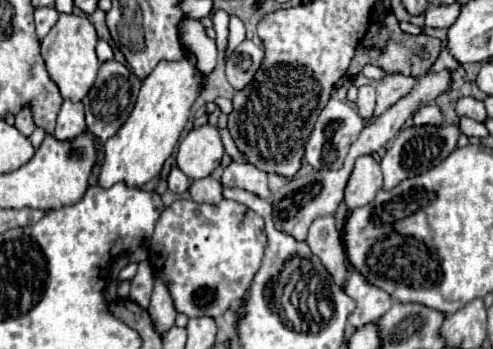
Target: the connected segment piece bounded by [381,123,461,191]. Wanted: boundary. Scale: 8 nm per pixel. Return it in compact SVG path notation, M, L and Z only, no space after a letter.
M445 123L445 125L421 125L421 127L413 125L409 129L403 129L395 137L391 149L381 159L381 169L383 169L383 175L385 175L383 189L391 191L403 179L407 179L411 175L419 175L419 173L439 165L443 159L447 159L455 151L459 135L461 135L459 125L449 125L449 123Z

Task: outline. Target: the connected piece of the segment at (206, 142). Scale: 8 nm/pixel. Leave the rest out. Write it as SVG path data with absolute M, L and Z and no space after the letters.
M203 125L185 135L177 149L177 167L189 179L201 179L211 175L223 157L223 143L217 127Z

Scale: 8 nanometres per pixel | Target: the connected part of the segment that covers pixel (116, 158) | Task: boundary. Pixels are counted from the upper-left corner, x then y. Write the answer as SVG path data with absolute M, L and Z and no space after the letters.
M185 49L179 61L161 61L141 83L137 103L125 125L105 143L105 159L101 163L99 185L111 187L125 181L129 187L143 187L159 177L165 159L175 151L181 131L187 125L191 105L207 85L207 75L199 71L197 57Z

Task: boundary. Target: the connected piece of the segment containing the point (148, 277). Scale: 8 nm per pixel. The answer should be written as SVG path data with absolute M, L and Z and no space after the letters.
M141 261L137 275L131 281L131 301L141 305L143 309L147 309L149 301L151 301L151 293L153 293L153 281L155 281L155 273L153 273L149 261Z

